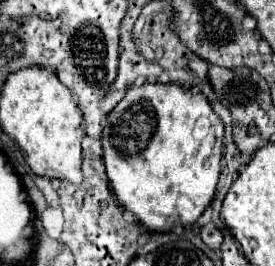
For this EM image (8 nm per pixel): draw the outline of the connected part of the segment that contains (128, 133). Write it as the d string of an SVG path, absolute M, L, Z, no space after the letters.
M144 82L130 86L126 96L108 114L104 128L104 166L114 196L126 210L138 216L140 224L152 232L168 232L174 226L194 224L210 204L222 172L222 138L224 126L204 94L184 90L176 82Z

